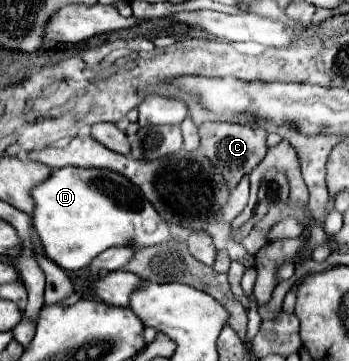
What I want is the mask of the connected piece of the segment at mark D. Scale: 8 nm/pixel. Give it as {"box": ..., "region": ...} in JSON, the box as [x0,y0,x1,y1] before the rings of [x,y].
{"box":[34,167,170,269],"region":[[[62,167],[40,183],[34,191],[34,223],[42,239],[44,253],[62,269],[84,269],[90,261],[108,247],[126,245],[150,247],[170,241],[170,229],[164,225],[150,201],[120,173],[108,169],[82,169]]]}

